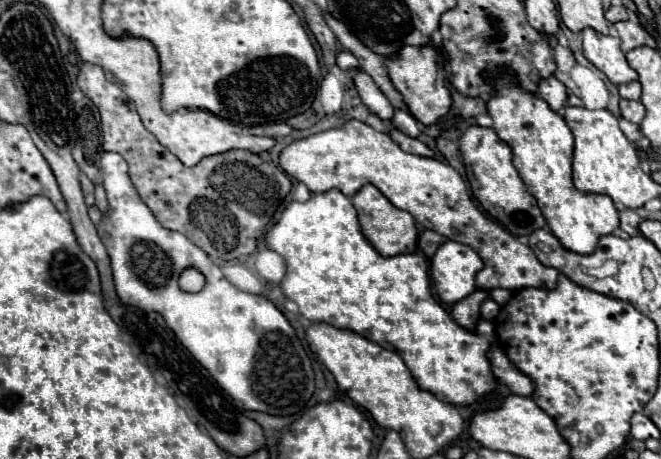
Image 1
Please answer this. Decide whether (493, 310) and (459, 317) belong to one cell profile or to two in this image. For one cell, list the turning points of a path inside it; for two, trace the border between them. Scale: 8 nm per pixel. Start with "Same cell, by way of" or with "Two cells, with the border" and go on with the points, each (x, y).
Two cells, with the border (481, 319), (481, 305), (487, 299), (493, 297)

